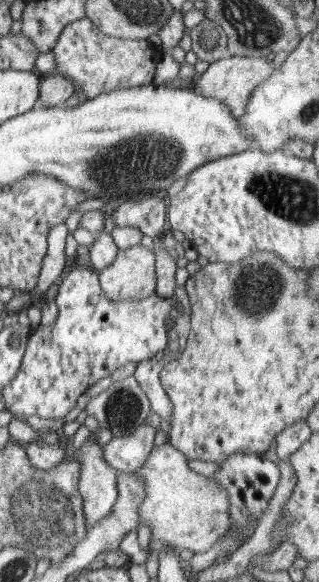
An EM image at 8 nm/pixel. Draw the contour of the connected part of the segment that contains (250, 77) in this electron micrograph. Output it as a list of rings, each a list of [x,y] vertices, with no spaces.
[[[226,55],[215,62],[210,63],[208,70],[195,78],[196,87],[193,89],[204,97],[214,98],[229,107],[233,118],[238,119],[244,112],[253,89],[260,85],[275,70],[272,58],[245,57]]]

